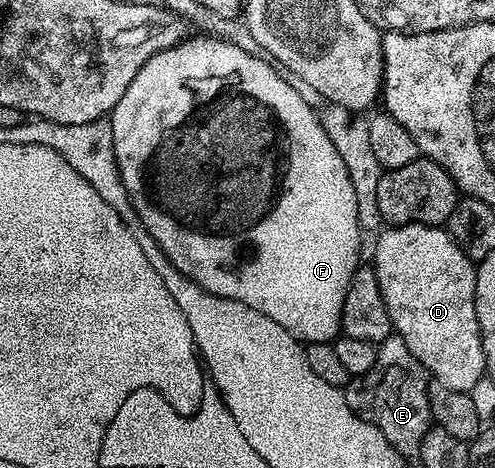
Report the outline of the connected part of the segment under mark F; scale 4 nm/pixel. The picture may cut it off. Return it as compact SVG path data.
M196 36L195 40L187 38L181 44L148 58L148 62L140 66L140 74L132 78L128 90L124 90L120 102L116 102L113 112L109 113L114 161L130 205L134 207L139 225L143 229L146 227L145 235L153 243L154 240L158 243L157 251L166 256L182 276L196 282L196 286L208 294L232 298L236 302L244 302L244 306L252 306L252 310L260 310L260 314L268 314L272 322L280 322L280 326L284 326L284 330L292 333L299 342L331 343L342 331L344 294L348 294L348 282L352 282L352 274L360 266L358 247L364 239L356 218L356 190L352 190L352 178L348 178L348 170L340 154L336 154L336 146L332 146L328 134L324 134L316 108L314 112L313 106L289 84L291 81L269 59L261 60L240 50L240 46L230 45L215 36Z

